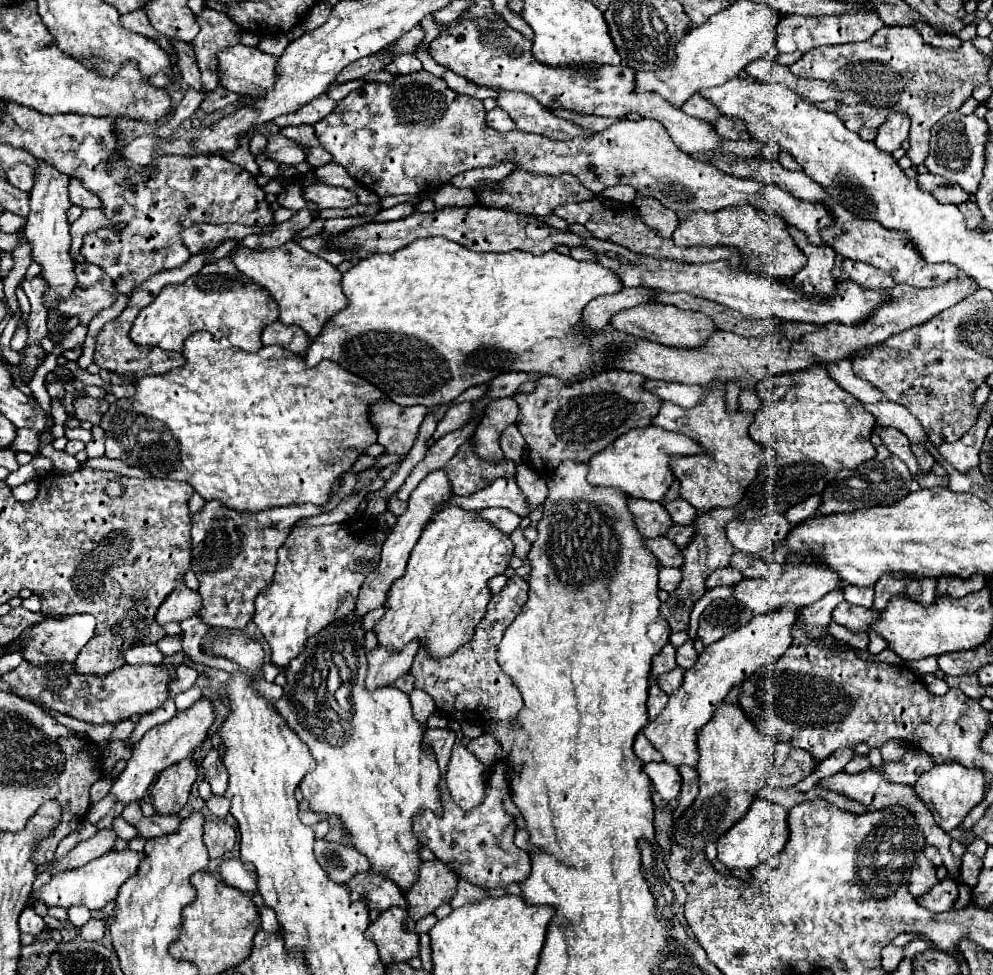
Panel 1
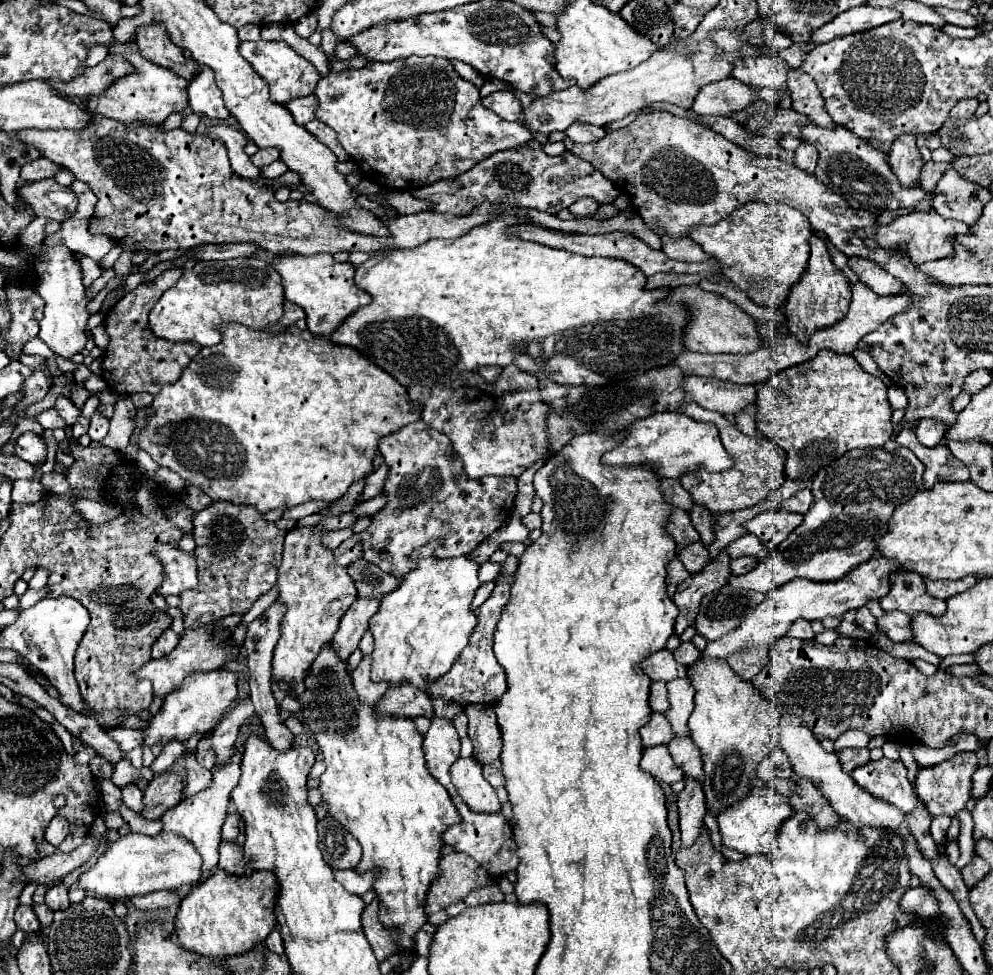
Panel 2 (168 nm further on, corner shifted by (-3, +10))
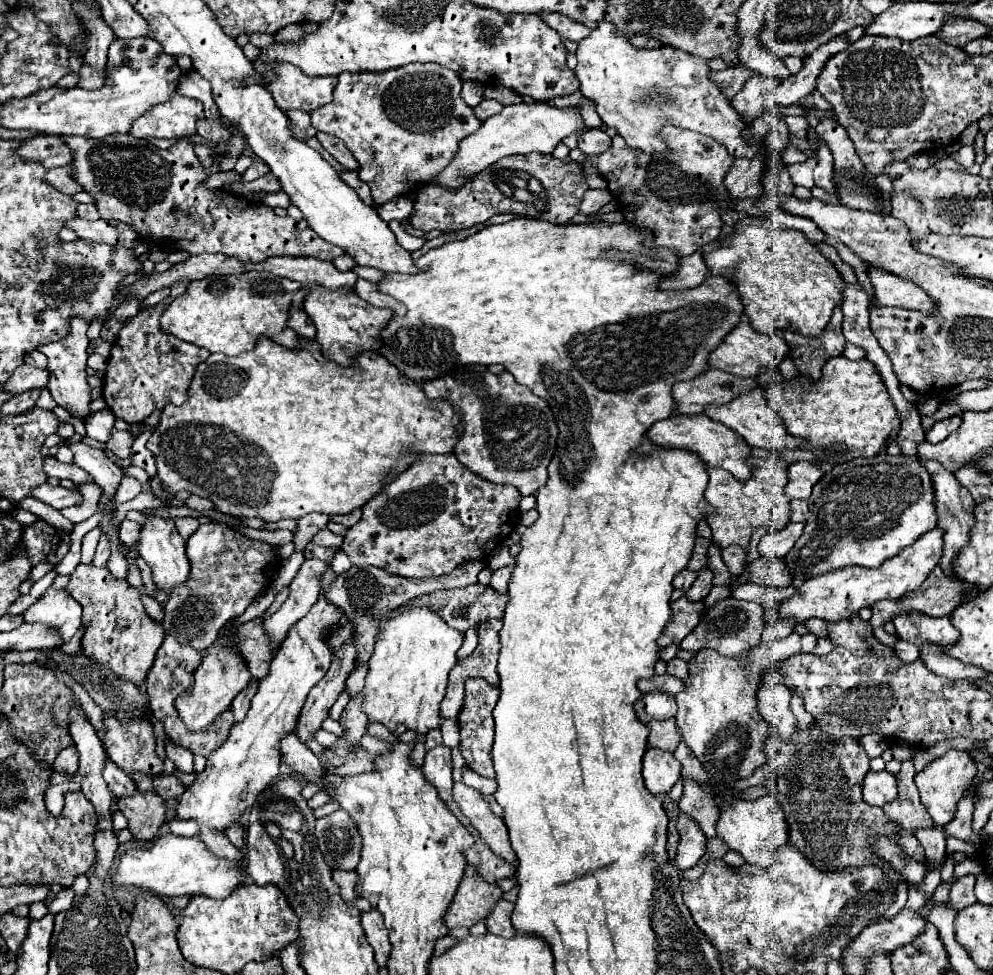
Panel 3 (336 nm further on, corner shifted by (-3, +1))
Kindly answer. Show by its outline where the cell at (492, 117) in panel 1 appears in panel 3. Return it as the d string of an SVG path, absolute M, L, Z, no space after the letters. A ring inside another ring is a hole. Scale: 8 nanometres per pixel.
M484 99L478 107L474 107L474 113L476 113L476 117L478 117L480 121L486 121L488 117L500 113L502 107L504 107L504 105L498 103L498 101L486 101L486 99Z

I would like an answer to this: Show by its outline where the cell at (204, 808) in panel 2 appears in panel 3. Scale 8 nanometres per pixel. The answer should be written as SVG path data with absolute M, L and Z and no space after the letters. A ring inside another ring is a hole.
M328 567L320 579L320 597L316 605L306 617L290 627L280 651L270 663L268 675L258 683L246 721L232 725L228 741L208 757L206 769L196 775L190 787L186 787L176 807L176 819L196 821L200 827L224 831L242 817L242 813L254 803L256 795L278 775L278 737L294 731L310 689L326 675L332 661L332 649L326 639L330 637L330 629L334 629L344 617L344 611L326 599L326 589L334 579L336 573Z

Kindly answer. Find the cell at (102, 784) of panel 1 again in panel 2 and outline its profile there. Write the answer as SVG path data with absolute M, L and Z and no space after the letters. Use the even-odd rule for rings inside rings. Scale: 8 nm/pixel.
M125 759L114 765L114 772L110 781L116 784L116 786L122 787L133 782L135 777L146 778L148 781L151 781L154 773L148 767L143 767L140 770L136 769L132 766L130 760Z

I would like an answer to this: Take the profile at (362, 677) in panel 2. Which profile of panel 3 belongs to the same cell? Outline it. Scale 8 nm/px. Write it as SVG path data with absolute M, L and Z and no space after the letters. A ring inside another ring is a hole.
M358 693L350 699L350 703L346 705L342 717L340 717L340 725L346 729L346 733L338 739L338 743L332 747L338 755L346 755L348 751L354 751L354 745L360 741L362 735L366 735L366 725L368 725L368 717L362 711L362 703L364 703L364 695Z

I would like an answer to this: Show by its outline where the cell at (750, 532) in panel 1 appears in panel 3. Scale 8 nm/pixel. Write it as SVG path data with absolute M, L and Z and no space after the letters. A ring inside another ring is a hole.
M788 523L782 531L766 533L760 539L758 551L766 557L784 557L796 543L796 539L802 535L804 523Z

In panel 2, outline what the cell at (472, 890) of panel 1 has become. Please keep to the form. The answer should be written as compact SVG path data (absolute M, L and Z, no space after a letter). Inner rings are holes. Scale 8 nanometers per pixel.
M484 886L474 892L470 892L464 900L466 906L478 906L478 904L490 904L490 902L502 902L504 894L498 886Z

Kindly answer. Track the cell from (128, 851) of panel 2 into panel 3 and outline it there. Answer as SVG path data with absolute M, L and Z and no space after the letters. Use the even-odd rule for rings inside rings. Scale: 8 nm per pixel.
M162 835L154 839L148 847L128 849L120 859L116 873L112 877L112 885L118 887L138 887L140 891L154 893L158 897L178 897L178 895L204 895L212 899L228 897L238 883L244 881L242 865L238 869L230 869L226 861L218 861L218 857L210 857L206 845L198 837L178 837L178 835Z

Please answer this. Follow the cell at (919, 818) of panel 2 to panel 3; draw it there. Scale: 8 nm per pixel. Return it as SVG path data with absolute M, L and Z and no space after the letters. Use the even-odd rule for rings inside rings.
M902 761L902 769L896 773L898 779L898 801L894 805L886 805L884 813L890 817L890 821L898 823L898 827L914 833L918 829L930 829L934 827L934 821L930 821L930 815L926 813L926 807L920 801L916 783L914 783L914 765L912 761Z

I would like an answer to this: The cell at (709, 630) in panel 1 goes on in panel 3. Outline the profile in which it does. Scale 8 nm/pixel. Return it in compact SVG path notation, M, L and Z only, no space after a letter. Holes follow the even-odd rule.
M734 597L718 601L712 609L708 609L696 629L684 637L680 643L680 649L690 649L690 651L702 651L702 649L714 649L724 657L734 657L750 647L756 647L760 641L760 635L764 631L764 621L762 621L762 605L754 601L738 601Z

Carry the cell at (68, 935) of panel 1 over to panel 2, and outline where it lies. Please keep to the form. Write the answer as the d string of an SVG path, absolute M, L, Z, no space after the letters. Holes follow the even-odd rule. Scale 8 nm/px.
M33 904L32 909L36 914L41 927L43 929L49 930L52 922L53 922L53 914L54 912L46 906L46 904Z

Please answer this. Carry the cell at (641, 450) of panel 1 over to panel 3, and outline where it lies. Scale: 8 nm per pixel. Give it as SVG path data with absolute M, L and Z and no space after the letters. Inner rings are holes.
M672 415L668 419L656 421L650 431L646 433L652 445L668 447L668 449L684 449L698 455L706 467L720 467L732 473L736 479L746 481L750 477L750 467L746 465L746 457L750 455L750 447L726 425L718 425L710 421L706 415Z

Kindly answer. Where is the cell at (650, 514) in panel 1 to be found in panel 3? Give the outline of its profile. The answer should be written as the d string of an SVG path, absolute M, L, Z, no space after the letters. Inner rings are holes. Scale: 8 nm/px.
M696 537L696 543L694 543L694 551L692 551L692 557L688 561L688 569L690 571L698 571L702 567L706 567L706 549L710 547L712 539L702 539L702 537Z

